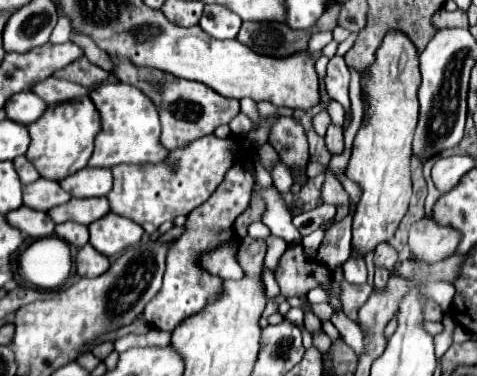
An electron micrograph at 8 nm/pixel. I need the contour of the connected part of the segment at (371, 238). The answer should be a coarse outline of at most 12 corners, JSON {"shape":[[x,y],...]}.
{"shape":[[388,33],[346,175],[352,249],[394,237],[412,195],[418,53]]}

